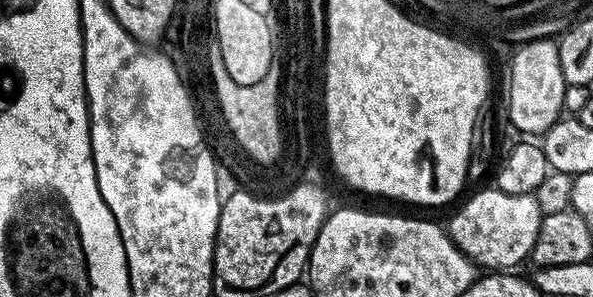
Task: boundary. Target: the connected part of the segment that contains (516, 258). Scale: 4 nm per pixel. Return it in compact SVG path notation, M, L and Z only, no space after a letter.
M498 188L490 189L477 191L459 211L450 215L455 221L455 234L451 239L476 267L487 272L507 272L530 259L544 214L535 194L510 194Z

